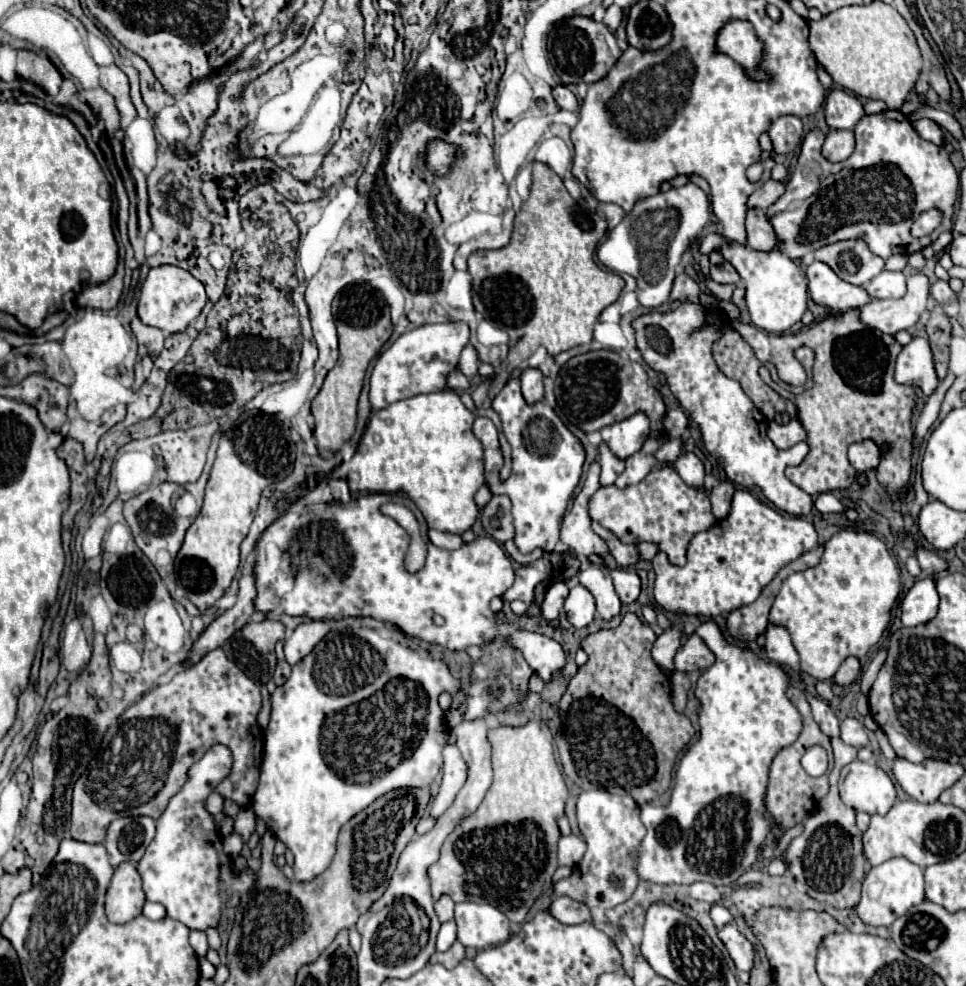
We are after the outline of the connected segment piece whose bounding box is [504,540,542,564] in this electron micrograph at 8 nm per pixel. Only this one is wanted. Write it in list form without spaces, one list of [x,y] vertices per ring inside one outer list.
[[[508,540],[504,546],[506,546],[508,554],[510,554],[516,562],[520,562],[520,564],[532,564],[534,560],[538,560],[538,558],[542,556],[542,550],[534,550],[534,552],[530,552],[530,554],[522,554],[522,552],[516,548],[514,540]]]

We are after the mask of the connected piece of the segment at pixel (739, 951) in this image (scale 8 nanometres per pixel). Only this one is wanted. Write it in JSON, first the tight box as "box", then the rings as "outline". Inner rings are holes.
{"box":[718,922,754,970],"outline":[[[728,922],[724,928],[718,930],[718,938],[724,942],[730,958],[734,960],[738,970],[752,970],[752,962],[754,962],[754,948],[752,944],[738,932],[736,922]]]}

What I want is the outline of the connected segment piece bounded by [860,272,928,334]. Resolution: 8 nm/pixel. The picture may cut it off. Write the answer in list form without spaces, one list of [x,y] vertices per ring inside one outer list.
[[[920,272],[908,278],[906,296],[890,302],[868,302],[860,308],[860,322],[868,328],[880,330],[882,334],[896,334],[912,328],[920,314],[926,310],[928,300],[928,278]]]

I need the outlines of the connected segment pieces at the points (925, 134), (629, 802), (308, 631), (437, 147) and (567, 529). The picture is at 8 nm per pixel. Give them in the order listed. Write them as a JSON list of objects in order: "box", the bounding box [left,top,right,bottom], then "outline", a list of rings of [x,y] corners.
[{"box":[912,118,944,146],"outline":[[[918,118],[918,120],[912,122],[912,126],[914,126],[914,130],[916,130],[924,140],[930,140],[930,142],[942,146],[944,132],[942,132],[942,128],[940,128],[934,120],[930,120],[930,118]]]},{"box":[554,784,646,908],"outline":[[[614,784],[582,792],[578,796],[576,816],[588,848],[578,864],[580,874],[572,872],[568,878],[556,882],[554,892],[556,896],[570,896],[576,902],[584,902],[588,908],[614,908],[626,902],[639,883],[636,848],[646,834],[646,828],[640,822],[640,808],[624,788]]]},{"box":[284,620,332,666],"outline":[[[310,620],[300,624],[286,640],[284,640],[284,654],[286,662],[294,666],[304,656],[312,652],[312,648],[330,632],[332,622],[327,620]]]},{"box":[426,140,456,174],"outline":[[[432,140],[430,142],[426,160],[428,160],[428,166],[430,166],[432,172],[446,174],[450,164],[454,162],[454,158],[456,158],[456,146],[454,144],[444,144],[442,140]]]},{"box":[554,462,608,556],"outline":[[[594,462],[588,470],[588,476],[584,480],[582,490],[574,498],[574,504],[570,512],[564,516],[564,522],[560,528],[560,541],[554,551],[559,554],[565,552],[575,555],[590,556],[591,554],[606,554],[608,546],[606,542],[592,532],[590,528],[590,514],[588,514],[588,498],[600,488],[600,464]]]}]

